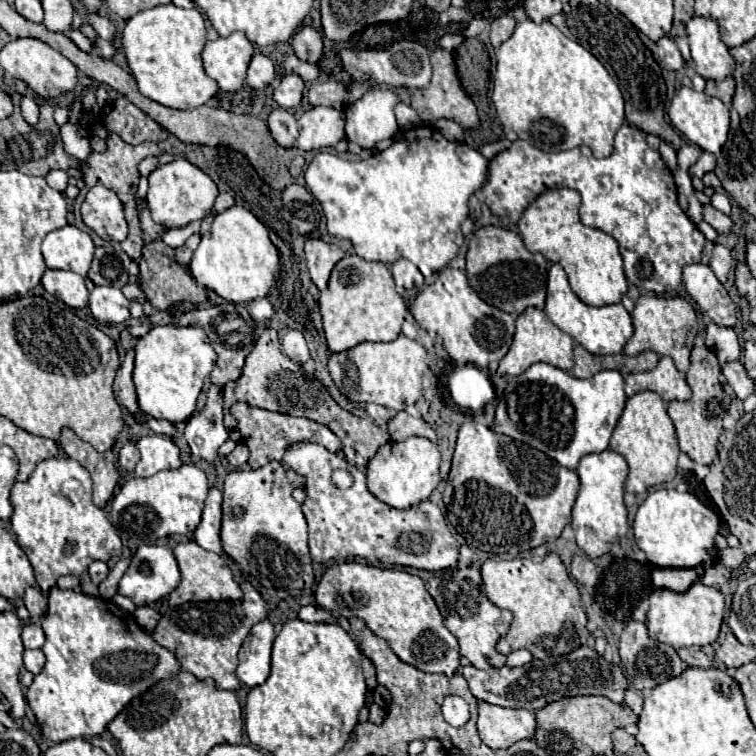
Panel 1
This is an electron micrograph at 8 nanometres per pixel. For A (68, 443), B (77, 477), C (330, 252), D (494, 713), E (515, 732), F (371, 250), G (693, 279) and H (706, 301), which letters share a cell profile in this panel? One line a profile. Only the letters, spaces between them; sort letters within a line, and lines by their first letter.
A
B
C
D E
F
G H

